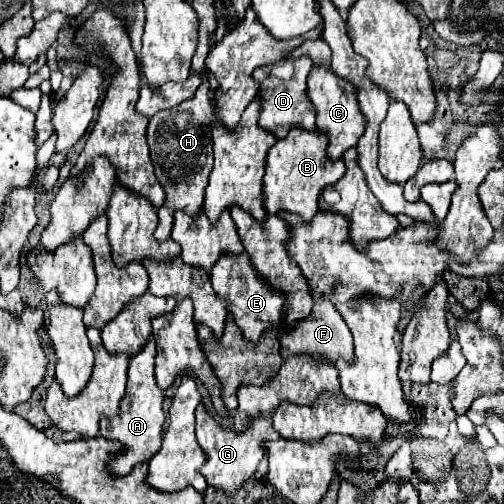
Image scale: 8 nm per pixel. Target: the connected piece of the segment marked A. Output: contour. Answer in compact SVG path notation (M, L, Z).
M149 337L149 341L141 347L141 351L129 359L127 391L125 391L125 397L121 399L119 415L101 417L101 421L99 421L101 437L121 441L127 447L125 453L111 459L107 469L113 475L127 475L127 471L131 471L131 467L135 467L137 463L147 461L159 449L165 415L163 415L163 409L161 409L163 391L157 387L153 369L155 369L155 341L153 341L153 337Z

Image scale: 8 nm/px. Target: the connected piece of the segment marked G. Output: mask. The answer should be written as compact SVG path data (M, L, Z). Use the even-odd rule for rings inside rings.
M199 403L195 415L197 415L197 441L207 453L207 461L201 467L201 475L207 479L211 487L221 489L223 493L235 493L255 473L259 461L263 459L265 447L261 443L279 437L279 433L273 429L271 415L257 415L243 433L237 433L217 423L217 419L207 411L203 403Z

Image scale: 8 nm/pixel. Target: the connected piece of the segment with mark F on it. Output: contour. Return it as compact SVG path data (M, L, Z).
M323 297L315 299L309 317L297 321L297 325L293 325L291 331L287 331L287 335L285 333L279 335L279 343L281 343L281 357L285 359L297 353L309 353L317 359L331 359L331 361L337 361L339 357L351 359L353 355L353 337L347 323L343 323L343 317L337 313L333 303Z

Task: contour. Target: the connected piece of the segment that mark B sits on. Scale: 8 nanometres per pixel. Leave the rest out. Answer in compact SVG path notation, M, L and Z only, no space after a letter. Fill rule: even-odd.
M293 127L293 131L289 131L287 137L277 139L277 143L269 149L267 173L263 179L265 207L269 213L277 213L279 209L285 209L301 215L305 221L313 219L313 215L319 209L321 191L327 185L339 181L345 173L345 161L343 159L331 161L327 157L327 145L329 139L325 133L307 131L299 127Z

